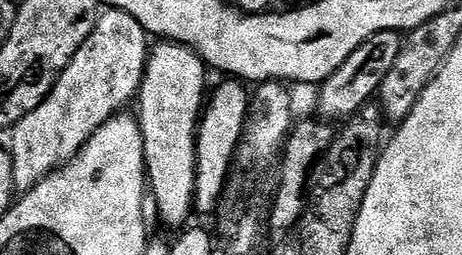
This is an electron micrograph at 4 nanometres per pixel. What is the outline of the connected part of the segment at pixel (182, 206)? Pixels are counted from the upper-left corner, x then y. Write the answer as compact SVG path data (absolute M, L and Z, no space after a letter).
M156 42L151 45L142 68L142 79L138 93L138 119L144 139L144 170L150 196L156 199L160 216L176 228L179 224L189 223L188 215L193 215L196 198L196 130L200 127L200 117L206 107L206 93L209 91L209 69L198 53L185 44Z

